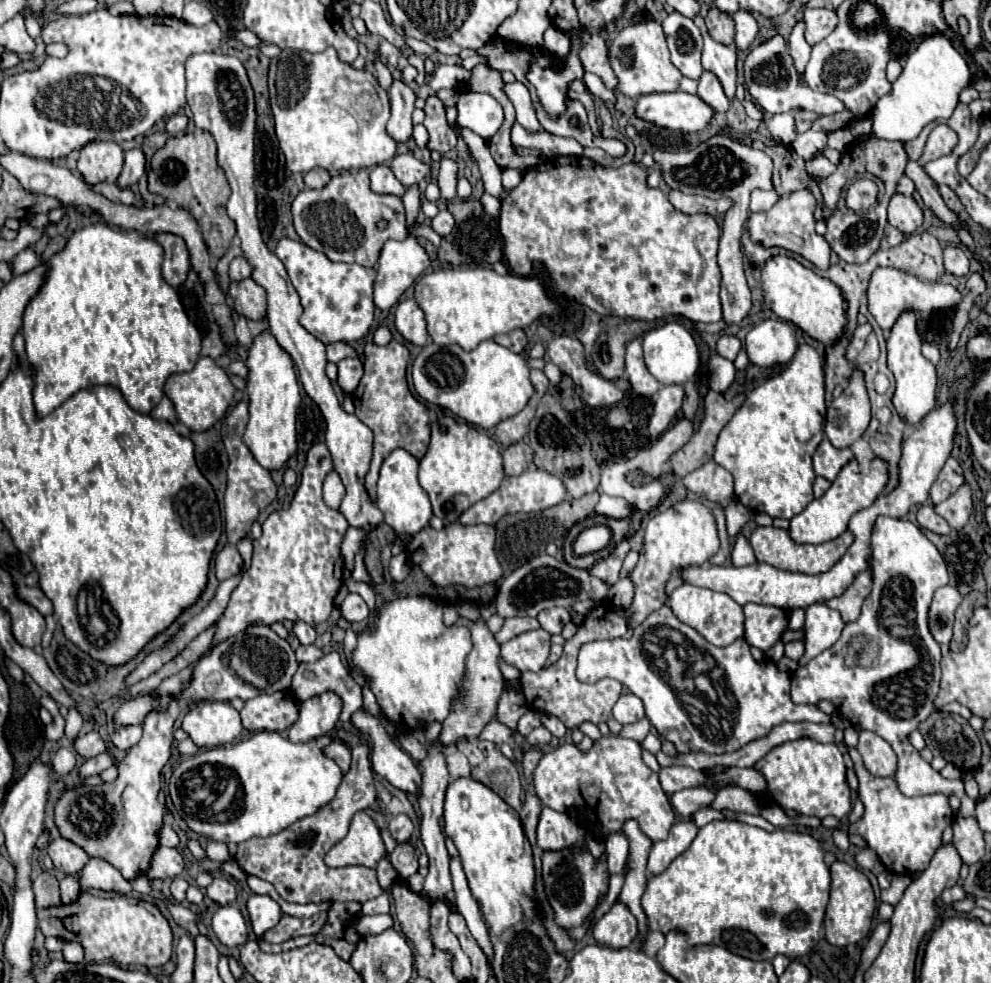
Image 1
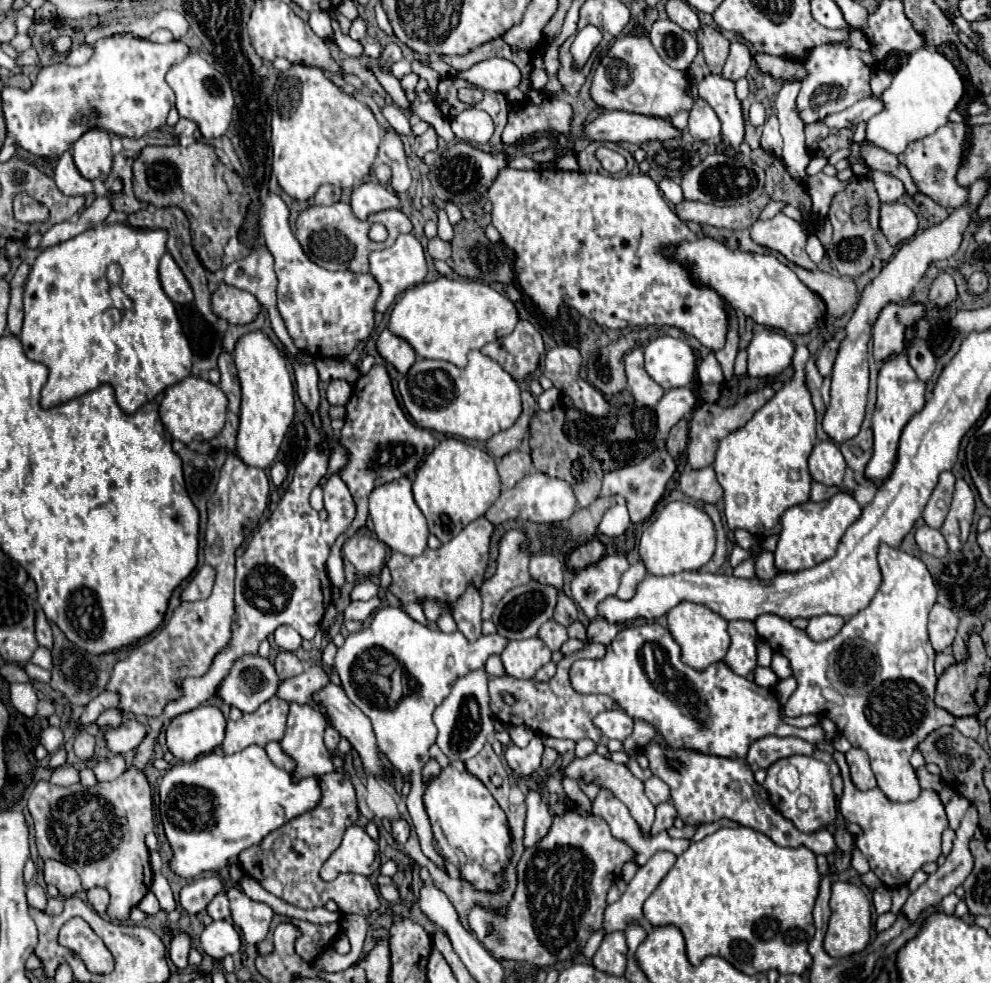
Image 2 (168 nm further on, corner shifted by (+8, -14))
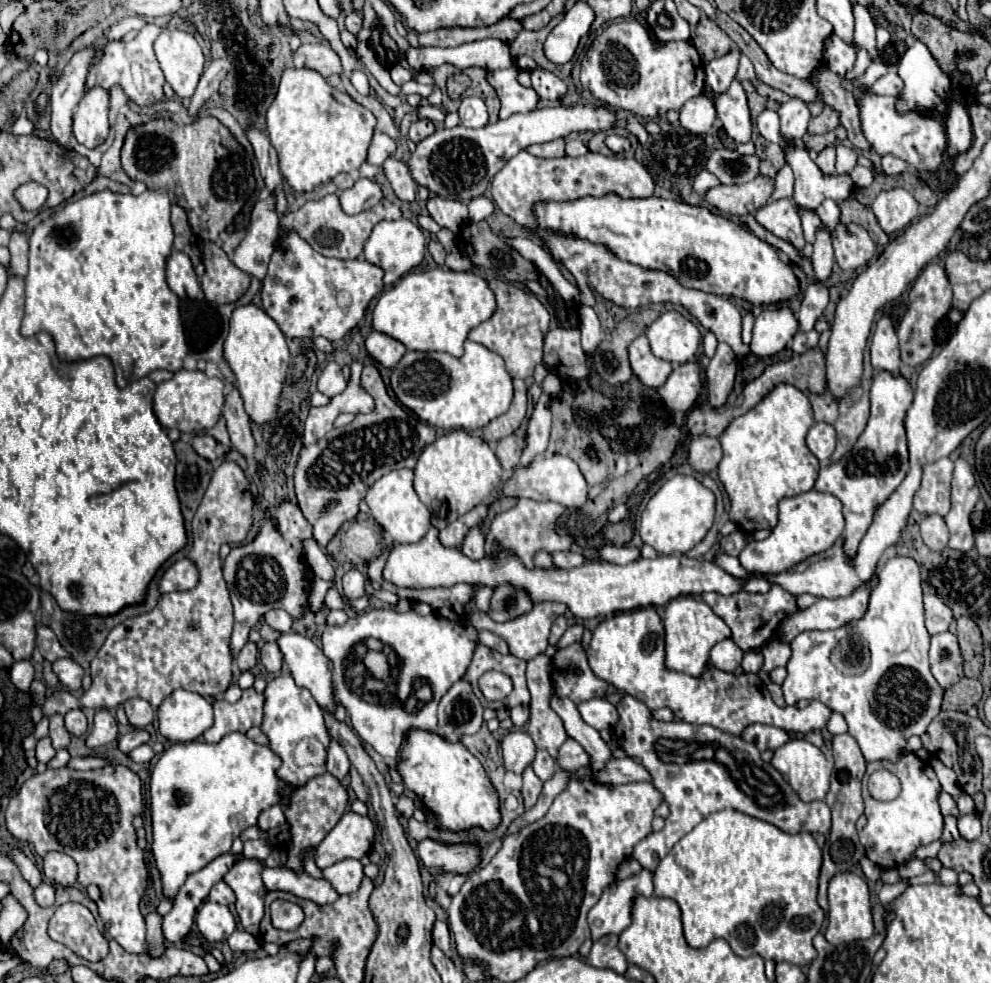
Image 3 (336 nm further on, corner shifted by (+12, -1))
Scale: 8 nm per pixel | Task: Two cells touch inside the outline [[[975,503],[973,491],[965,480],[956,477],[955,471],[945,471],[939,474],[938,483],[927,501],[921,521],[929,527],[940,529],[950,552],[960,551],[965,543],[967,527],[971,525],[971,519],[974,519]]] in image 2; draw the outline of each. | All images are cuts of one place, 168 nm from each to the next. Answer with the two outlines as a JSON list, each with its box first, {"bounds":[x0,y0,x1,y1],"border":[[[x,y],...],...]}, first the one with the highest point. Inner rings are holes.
[{"bounds":[921,471,956,529],"border":[[[955,471],[940,473],[938,483],[927,501],[921,521],[934,529],[940,529],[951,506],[956,482]]]},{"bounds":[940,477,975,552],"border":[[[957,477],[951,506],[940,528],[950,552],[963,548],[967,527],[971,525],[971,519],[974,519],[975,503],[971,487],[963,478]]]}]

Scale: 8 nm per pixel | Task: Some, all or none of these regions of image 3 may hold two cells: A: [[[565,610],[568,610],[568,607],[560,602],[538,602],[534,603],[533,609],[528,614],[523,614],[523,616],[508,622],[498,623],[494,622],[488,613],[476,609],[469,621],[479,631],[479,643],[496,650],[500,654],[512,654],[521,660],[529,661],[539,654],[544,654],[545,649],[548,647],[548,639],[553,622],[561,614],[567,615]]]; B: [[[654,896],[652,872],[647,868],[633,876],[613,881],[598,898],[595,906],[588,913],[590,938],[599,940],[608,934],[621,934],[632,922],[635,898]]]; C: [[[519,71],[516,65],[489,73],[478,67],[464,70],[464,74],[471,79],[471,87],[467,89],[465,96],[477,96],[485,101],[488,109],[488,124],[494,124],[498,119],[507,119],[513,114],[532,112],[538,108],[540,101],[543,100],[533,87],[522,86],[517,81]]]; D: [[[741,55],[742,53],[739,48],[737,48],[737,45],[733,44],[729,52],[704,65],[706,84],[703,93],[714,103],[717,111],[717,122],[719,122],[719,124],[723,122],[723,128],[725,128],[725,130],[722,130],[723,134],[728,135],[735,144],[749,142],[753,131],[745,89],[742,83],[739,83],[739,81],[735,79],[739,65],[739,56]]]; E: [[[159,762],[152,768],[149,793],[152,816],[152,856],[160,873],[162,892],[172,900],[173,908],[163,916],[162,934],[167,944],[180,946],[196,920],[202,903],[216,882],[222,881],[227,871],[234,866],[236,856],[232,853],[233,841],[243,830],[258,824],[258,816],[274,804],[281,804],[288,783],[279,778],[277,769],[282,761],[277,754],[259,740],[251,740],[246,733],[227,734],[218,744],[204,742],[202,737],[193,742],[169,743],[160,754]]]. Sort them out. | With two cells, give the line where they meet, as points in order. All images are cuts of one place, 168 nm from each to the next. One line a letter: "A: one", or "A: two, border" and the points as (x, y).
A: two, border (479, 631), (487, 629), (499, 636), (505, 642), (508, 653)
B: one
C: two, border (488, 73), (486, 75), (488, 83), (496, 91), (499, 101), (498, 118)
D: two, border (734, 78), (725, 91), (715, 91), (706, 83)
E: two, border (229, 853), (223, 853), (213, 858), (204, 866), (191, 873), (178, 888), (173, 899)

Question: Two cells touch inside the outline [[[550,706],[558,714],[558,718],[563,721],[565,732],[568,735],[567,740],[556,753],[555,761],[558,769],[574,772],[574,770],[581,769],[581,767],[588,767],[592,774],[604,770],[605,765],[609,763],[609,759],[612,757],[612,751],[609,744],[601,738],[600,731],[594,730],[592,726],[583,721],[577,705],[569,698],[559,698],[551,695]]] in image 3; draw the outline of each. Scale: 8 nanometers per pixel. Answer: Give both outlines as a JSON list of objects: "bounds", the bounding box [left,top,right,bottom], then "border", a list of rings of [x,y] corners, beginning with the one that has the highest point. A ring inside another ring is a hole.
[{"bounds":[551,695,612,774],"border":[[[551,695],[551,709],[558,714],[565,727],[568,737],[577,741],[590,758],[590,770],[596,774],[605,769],[612,757],[611,747],[600,736],[600,731],[594,730],[581,717],[577,705],[569,698],[559,698]]]},{"bounds":[555,737,590,772],"border":[[[568,737],[558,749],[555,761],[558,769],[564,771],[574,772],[574,770],[581,769],[581,767],[590,767],[590,758],[585,749],[571,737]]]}]

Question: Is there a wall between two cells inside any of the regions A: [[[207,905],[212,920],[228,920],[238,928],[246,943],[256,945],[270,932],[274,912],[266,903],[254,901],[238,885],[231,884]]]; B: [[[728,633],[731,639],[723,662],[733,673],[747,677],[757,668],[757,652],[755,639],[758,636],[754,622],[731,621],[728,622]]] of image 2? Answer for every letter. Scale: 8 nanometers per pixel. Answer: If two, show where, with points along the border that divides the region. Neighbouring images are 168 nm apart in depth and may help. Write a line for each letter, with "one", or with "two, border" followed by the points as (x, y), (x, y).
A: two, border (225, 891), (224, 895), (229, 903), (231, 920)
B: one

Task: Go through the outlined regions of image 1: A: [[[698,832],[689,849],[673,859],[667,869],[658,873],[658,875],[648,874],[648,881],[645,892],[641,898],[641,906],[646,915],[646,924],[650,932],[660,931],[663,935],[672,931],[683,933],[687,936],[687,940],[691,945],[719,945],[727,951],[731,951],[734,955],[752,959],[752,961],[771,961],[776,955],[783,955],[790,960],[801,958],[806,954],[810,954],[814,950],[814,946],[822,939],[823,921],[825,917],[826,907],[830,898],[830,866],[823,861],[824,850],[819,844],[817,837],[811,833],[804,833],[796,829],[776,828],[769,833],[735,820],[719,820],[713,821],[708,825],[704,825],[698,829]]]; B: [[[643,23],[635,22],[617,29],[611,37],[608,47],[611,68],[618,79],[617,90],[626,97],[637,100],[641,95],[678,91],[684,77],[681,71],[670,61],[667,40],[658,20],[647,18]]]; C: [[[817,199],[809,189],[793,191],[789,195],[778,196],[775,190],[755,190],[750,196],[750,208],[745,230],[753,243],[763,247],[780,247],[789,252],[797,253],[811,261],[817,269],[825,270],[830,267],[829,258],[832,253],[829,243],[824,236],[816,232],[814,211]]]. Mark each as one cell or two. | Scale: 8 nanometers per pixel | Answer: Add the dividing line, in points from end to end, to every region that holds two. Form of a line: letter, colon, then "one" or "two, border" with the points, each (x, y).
A: one
B: one
C: two, border (779, 196), (768, 209), (749, 212)

